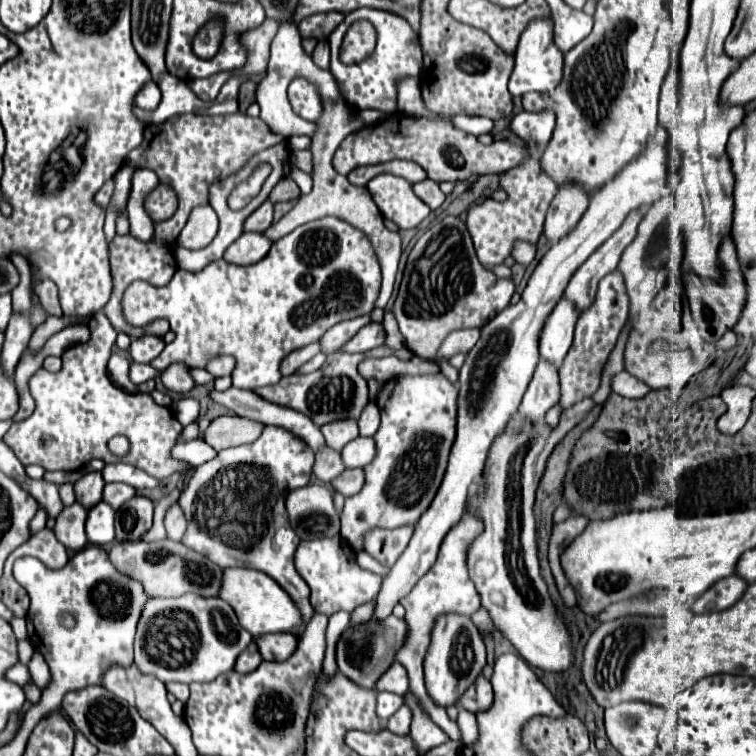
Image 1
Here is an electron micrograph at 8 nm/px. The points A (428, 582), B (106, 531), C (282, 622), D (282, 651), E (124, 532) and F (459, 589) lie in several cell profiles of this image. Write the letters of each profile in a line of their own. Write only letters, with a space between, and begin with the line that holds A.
A F
B
C
D
E

